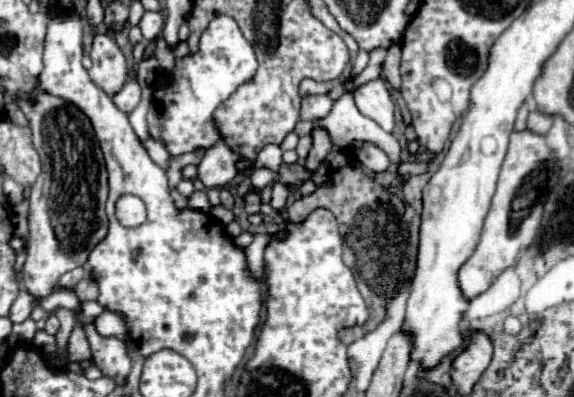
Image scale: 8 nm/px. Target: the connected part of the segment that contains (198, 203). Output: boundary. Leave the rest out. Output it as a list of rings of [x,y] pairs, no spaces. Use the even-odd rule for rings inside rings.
[[[195,190],[191,196],[189,196],[189,206],[193,210],[201,210],[201,212],[209,212],[209,200],[207,200],[207,194],[203,190]]]

